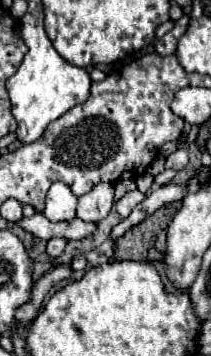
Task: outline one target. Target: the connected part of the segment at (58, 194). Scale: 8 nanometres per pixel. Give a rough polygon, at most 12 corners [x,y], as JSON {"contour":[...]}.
{"contour":[[64,183],[46,195],[44,215],[58,223],[76,217],[76,195]]}

